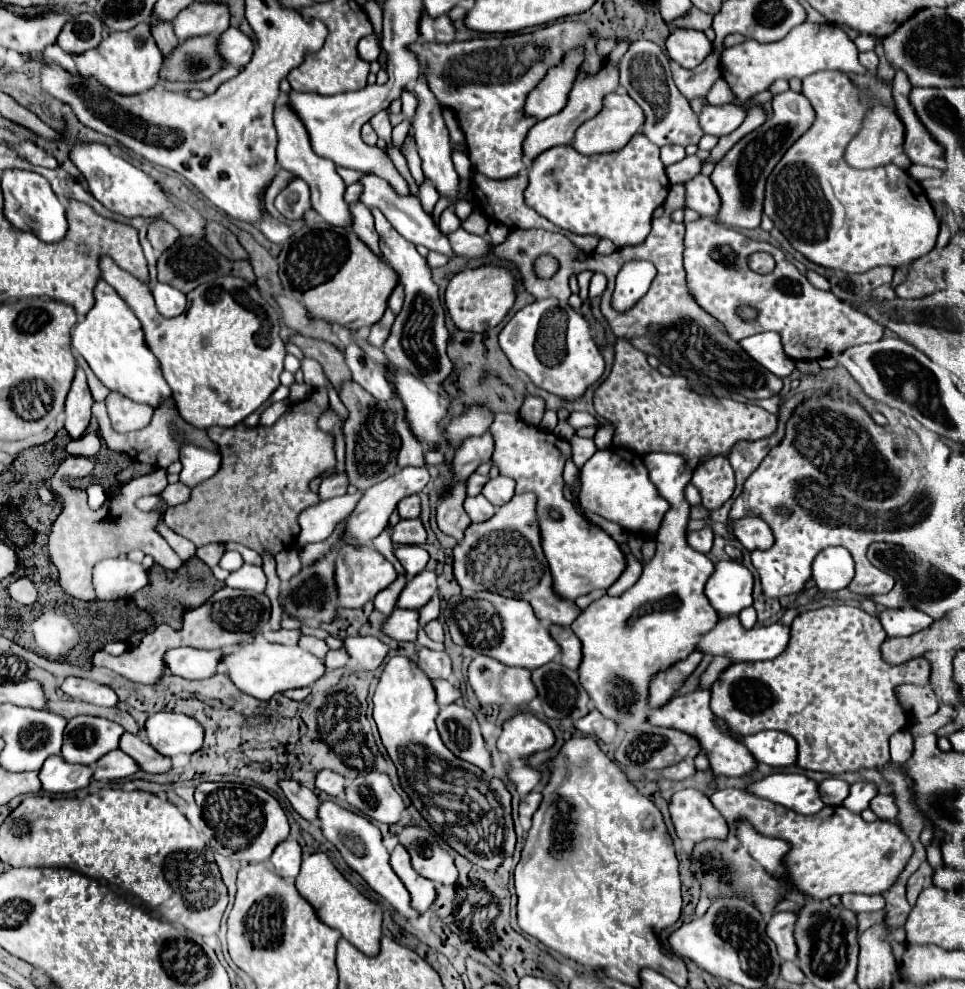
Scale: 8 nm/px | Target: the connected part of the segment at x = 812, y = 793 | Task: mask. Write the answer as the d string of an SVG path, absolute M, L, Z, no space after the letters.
M772 774L746 790L758 792L762 798L774 800L798 814L816 814L824 808L818 782L804 774Z

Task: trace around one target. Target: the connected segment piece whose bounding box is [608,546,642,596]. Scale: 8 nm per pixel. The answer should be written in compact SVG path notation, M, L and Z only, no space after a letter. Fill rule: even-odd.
M622 546L622 550L626 552L626 558L628 558L628 566L624 570L624 574L608 588L610 596L620 596L622 592L626 592L638 578L640 578L640 572L642 572L642 564L632 556L632 552L628 550L628 546Z

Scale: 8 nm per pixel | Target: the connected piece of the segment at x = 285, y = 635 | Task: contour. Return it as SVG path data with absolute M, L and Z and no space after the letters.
M268 630L266 634L268 642L276 642L276 644L290 644L296 646L300 640L300 630Z

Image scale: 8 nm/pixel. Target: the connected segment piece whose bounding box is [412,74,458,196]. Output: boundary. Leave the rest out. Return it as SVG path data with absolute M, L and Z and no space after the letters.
M424 74L418 76L418 84L414 86L414 94L418 96L418 108L416 108L416 116L412 120L412 134L416 138L416 148L418 148L418 154L422 158L424 176L434 182L434 186L438 188L440 194L456 196L458 194L458 174L456 174L452 158L450 158L452 156L452 142L450 142L448 128L446 128L444 118L442 118L442 104L436 100L432 90L428 88Z

